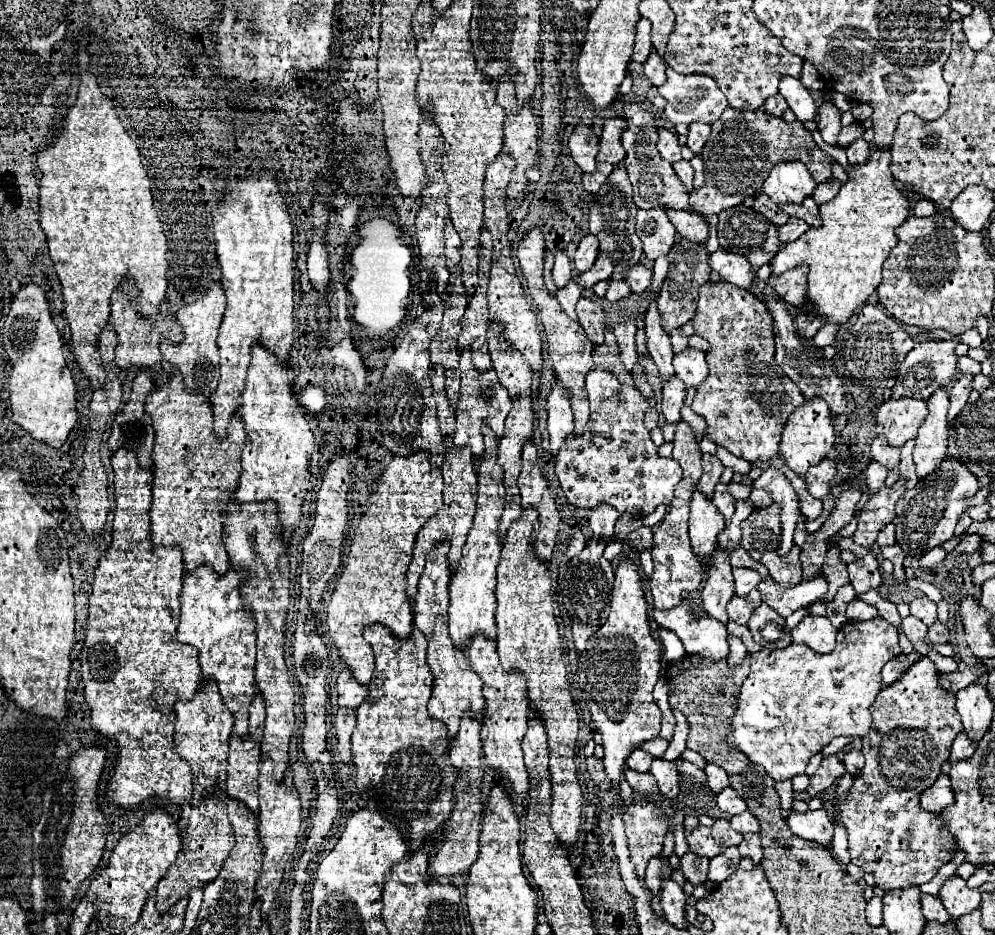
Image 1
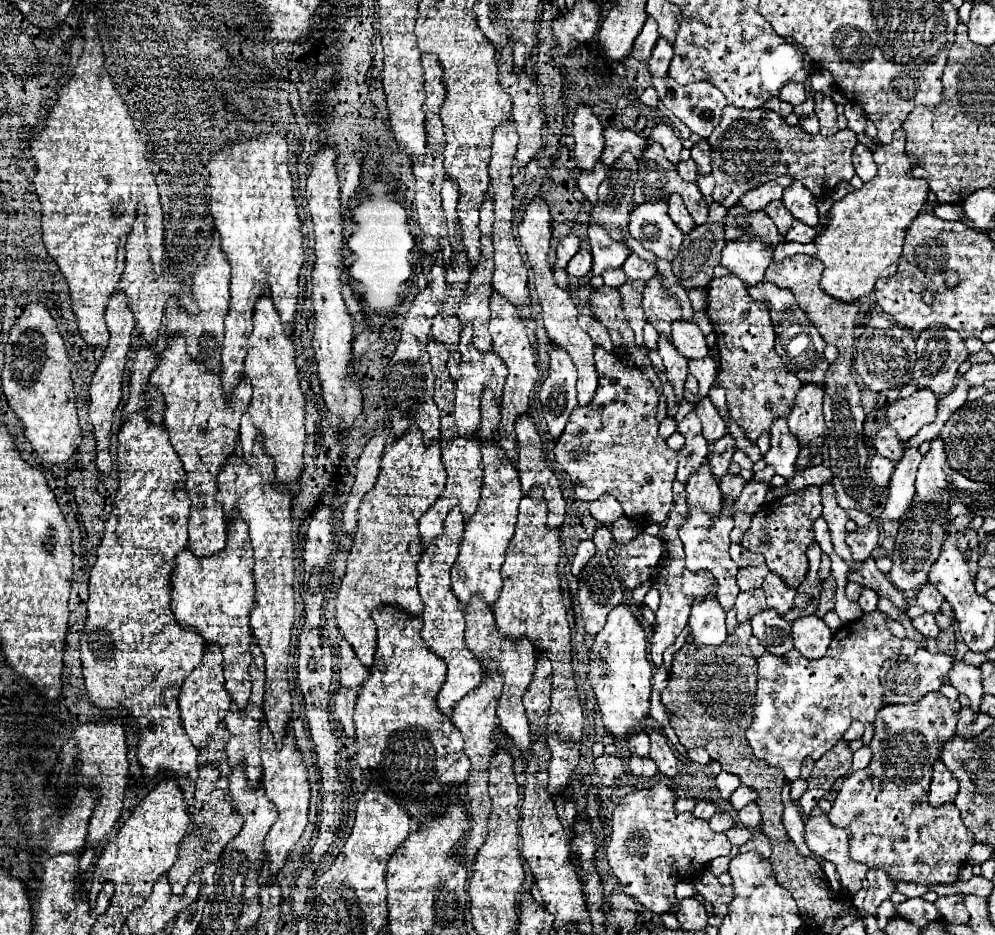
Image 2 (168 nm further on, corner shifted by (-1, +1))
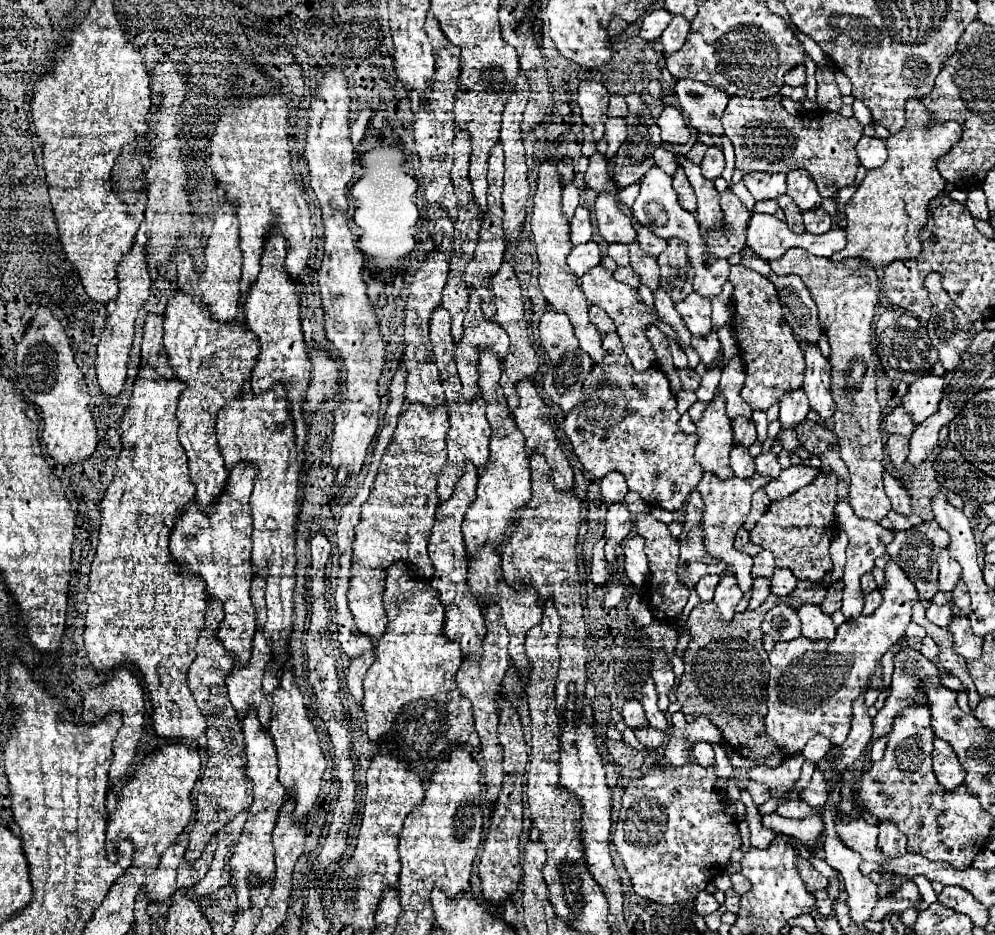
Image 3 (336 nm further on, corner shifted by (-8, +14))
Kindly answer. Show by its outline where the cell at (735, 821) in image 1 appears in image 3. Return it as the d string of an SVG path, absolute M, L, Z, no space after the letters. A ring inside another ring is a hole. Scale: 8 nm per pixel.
M749 781L749 783L747 783L747 789L749 789L749 793L751 793L755 805L761 805L761 803L765 803L765 801L771 799L771 791L769 791L769 787L767 787L765 783Z

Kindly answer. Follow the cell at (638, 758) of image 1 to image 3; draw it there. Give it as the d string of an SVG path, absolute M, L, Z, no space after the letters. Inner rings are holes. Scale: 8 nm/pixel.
M631 699L623 705L623 719L627 723L627 727L631 729L637 729L637 727L643 727L647 725L647 719L643 717L643 705L637 701L637 699Z

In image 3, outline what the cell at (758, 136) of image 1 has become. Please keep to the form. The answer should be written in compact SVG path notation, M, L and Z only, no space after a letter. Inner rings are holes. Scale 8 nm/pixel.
M731 97L729 105L723 113L723 127L725 135L733 143L735 149L735 167L743 173L751 171L765 171L765 173L789 173L795 169L805 169L811 173L817 191L823 199L835 199L839 189L853 185L859 161L855 155L855 145L863 135L863 125L855 117L843 117L839 113L799 113L791 115L783 109L779 99L745 99L745 97Z

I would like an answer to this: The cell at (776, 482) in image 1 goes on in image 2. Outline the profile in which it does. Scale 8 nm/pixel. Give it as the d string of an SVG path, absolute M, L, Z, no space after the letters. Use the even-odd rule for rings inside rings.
M780 418L774 422L774 426L770 430L770 442L772 442L772 448L764 456L766 464L772 466L776 470L776 474L790 480L792 474L796 472L794 466L796 466L800 446L796 446L796 438L792 438L792 434L788 434L786 418Z

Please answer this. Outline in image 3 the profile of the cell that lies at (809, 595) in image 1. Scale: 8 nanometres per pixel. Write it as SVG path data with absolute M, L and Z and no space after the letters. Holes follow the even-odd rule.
M775 569L771 577L771 593L773 595L789 595L797 585L795 575L789 569Z

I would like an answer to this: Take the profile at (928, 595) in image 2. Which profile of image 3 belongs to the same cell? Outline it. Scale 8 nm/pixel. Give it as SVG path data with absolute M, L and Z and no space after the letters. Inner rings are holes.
M943 549L937 557L939 561L939 591L953 591L957 581L961 579L961 567L949 553Z

